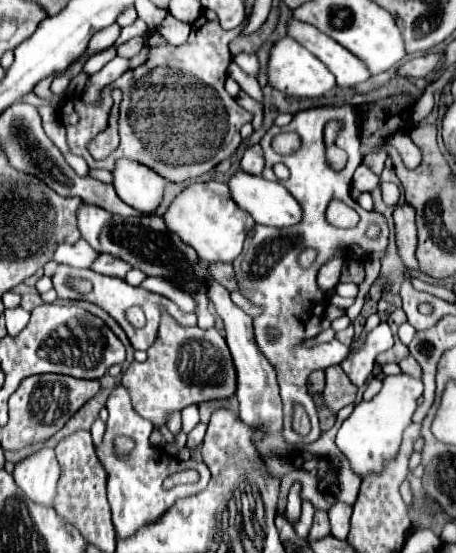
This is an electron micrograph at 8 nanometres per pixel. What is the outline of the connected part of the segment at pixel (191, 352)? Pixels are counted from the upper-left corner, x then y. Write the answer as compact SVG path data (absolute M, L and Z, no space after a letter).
M164 309L156 341L148 349L144 363L132 363L124 375L122 385L130 391L134 409L140 417L154 425L164 425L166 415L180 411L192 403L210 399L226 399L236 393L236 373L230 361L230 351L224 337L216 329L200 329L178 325Z

